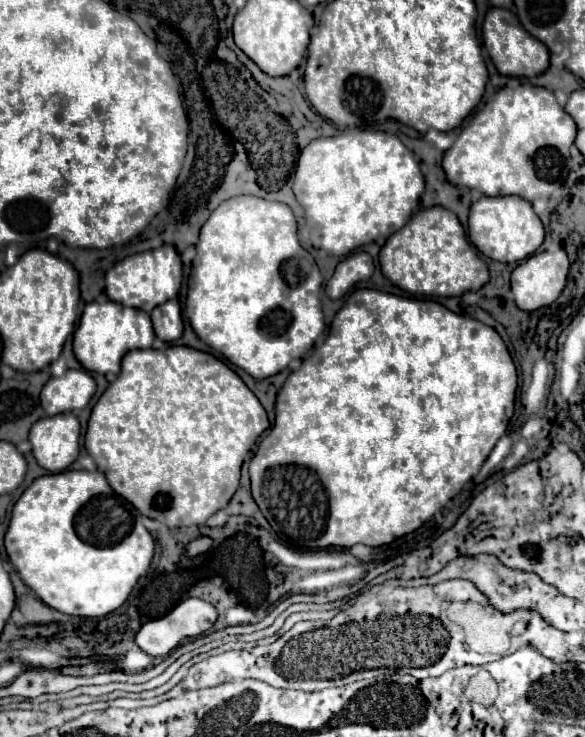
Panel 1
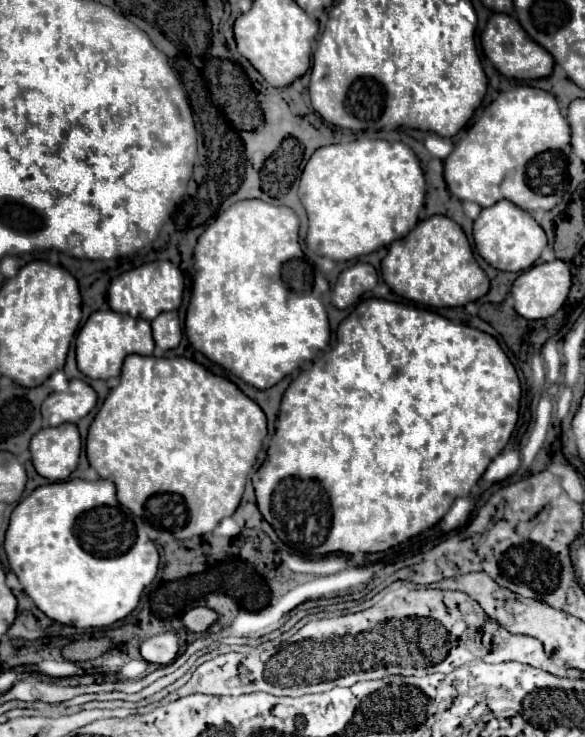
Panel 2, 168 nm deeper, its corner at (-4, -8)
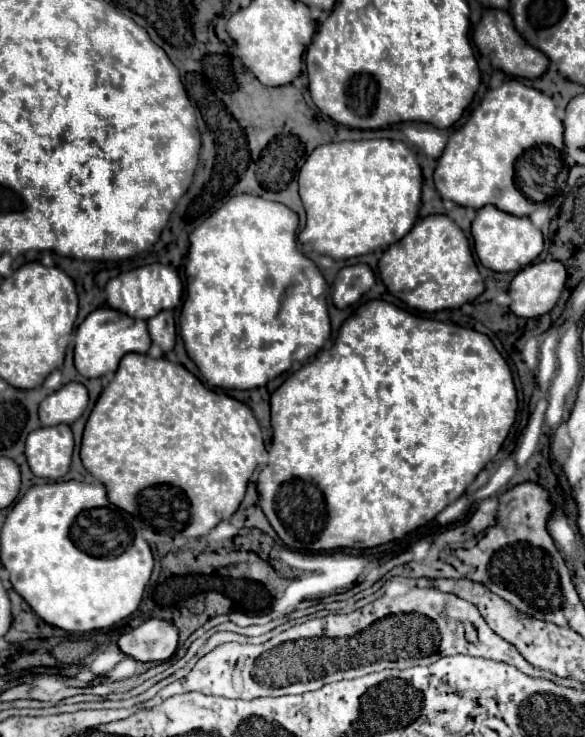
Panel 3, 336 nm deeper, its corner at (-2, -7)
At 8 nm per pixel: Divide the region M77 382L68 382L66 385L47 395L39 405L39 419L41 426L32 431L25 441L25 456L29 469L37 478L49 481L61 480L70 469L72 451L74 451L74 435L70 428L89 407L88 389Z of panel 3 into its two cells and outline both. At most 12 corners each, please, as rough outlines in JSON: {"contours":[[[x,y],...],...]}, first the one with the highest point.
{"contours":[[[77,382],[47,395],[41,426],[75,423],[89,407]],[[71,425],[40,426],[25,441],[37,478],[70,469]]]}

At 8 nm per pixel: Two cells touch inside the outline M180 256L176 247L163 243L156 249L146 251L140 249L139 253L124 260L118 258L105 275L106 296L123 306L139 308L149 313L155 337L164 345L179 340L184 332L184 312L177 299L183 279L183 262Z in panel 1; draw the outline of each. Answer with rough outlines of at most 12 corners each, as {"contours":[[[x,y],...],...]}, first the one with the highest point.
{"contours":[[[171,244],[118,258],[113,302],[152,313],[177,299],[183,262]],[[178,299],[149,313],[155,337],[164,345],[183,335]]]}

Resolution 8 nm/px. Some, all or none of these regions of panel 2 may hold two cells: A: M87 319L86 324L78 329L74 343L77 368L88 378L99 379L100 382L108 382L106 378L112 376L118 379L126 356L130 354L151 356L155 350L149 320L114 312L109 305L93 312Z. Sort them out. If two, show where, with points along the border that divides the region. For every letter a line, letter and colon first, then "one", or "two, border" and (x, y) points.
A: one

